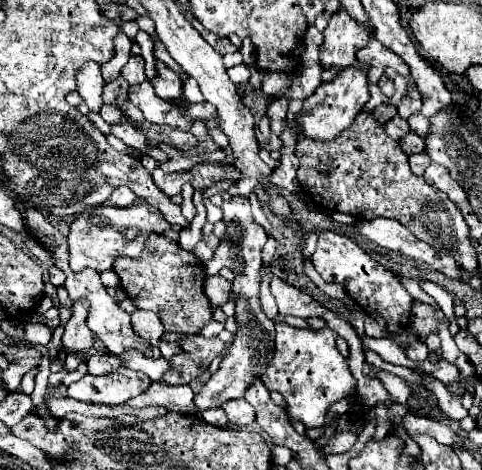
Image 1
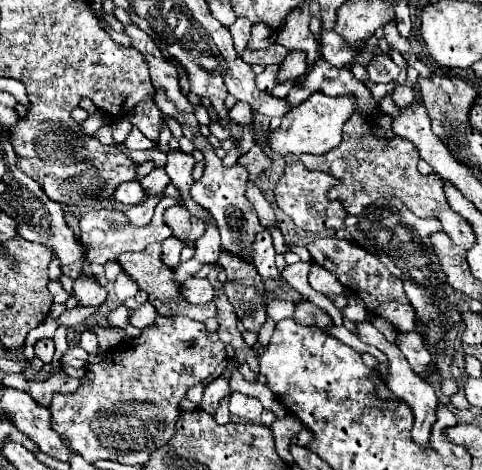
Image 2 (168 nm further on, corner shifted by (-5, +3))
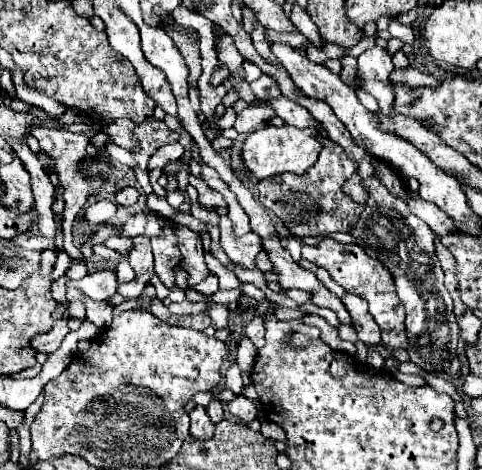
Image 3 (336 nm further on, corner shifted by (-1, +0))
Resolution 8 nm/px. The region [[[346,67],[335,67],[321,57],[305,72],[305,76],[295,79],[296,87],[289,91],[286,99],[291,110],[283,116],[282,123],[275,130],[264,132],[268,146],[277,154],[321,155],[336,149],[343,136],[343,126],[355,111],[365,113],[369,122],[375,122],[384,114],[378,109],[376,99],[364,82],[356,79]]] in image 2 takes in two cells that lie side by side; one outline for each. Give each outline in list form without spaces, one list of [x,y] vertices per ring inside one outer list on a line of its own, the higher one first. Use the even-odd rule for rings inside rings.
[[[321,57],[305,72],[305,76],[295,79],[296,87],[289,91],[286,99],[291,108],[300,106],[315,92],[330,97],[349,96],[355,99],[355,111],[365,113],[369,122],[375,122],[384,114],[378,109],[376,99],[364,82],[356,79],[346,67],[335,67]]]
[[[315,92],[300,106],[295,106],[283,116],[282,123],[275,130],[264,132],[268,146],[277,154],[286,157],[290,154],[321,155],[336,149],[343,136],[343,126],[355,114],[355,99],[352,95],[330,97]]]

